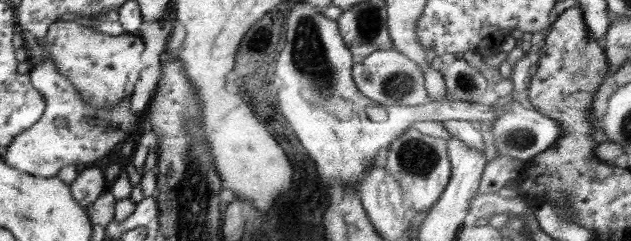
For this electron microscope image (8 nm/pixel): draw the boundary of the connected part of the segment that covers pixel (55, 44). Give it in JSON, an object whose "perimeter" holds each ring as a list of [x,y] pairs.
{"perimeter":[[[57,20],[48,27],[44,49],[62,73],[78,89],[83,101],[98,108],[117,105],[133,93],[139,73],[145,69],[141,54],[144,41],[136,33],[111,36],[75,21]]]}

